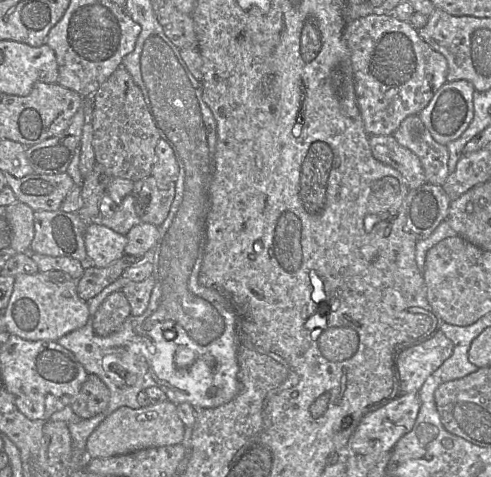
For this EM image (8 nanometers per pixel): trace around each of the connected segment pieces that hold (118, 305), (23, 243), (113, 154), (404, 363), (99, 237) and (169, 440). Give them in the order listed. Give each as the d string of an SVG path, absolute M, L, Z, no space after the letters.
M122 290L108 295L97 309L93 319L95 334L106 337L121 328L131 315L131 307Z
M16 201L6 207L5 218L11 230L11 244L16 253L29 252L34 237L34 212L25 203Z
M120 64L91 98L92 146L96 163L103 166L109 177L135 182L151 175L156 146L161 137L144 96L129 72Z
M443 332L398 354L401 393L418 392L429 375L452 354L453 343Z
M92 222L85 228L85 247L89 263L96 267L107 267L120 259L127 244L126 235Z
M169 400L137 409L124 406L107 416L90 434L86 442L89 459L123 455L144 448L180 444L185 425L177 413L177 405Z

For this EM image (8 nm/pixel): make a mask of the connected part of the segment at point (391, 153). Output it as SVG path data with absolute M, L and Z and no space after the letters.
M369 135L369 144L377 160L401 173L409 190L426 183L419 158L411 150L400 145L393 135Z

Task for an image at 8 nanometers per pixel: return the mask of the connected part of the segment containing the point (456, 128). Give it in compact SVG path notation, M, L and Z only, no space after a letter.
M467 80L446 82L418 114L433 139L442 144L458 139L474 117L475 88Z

